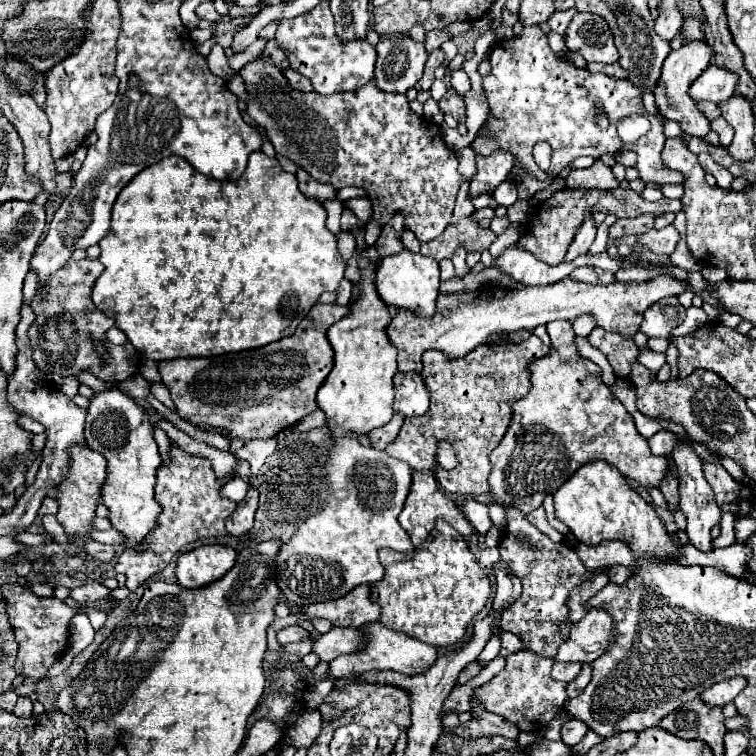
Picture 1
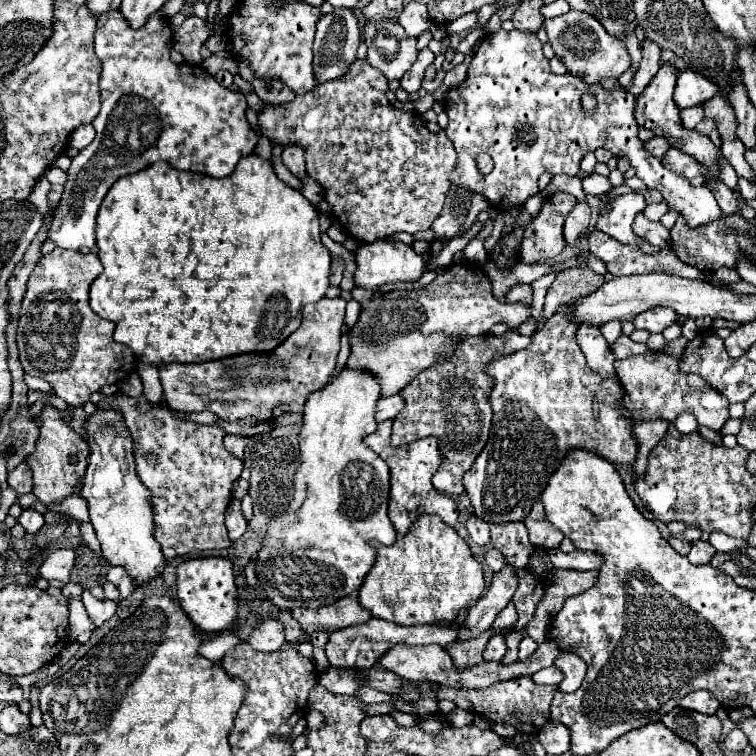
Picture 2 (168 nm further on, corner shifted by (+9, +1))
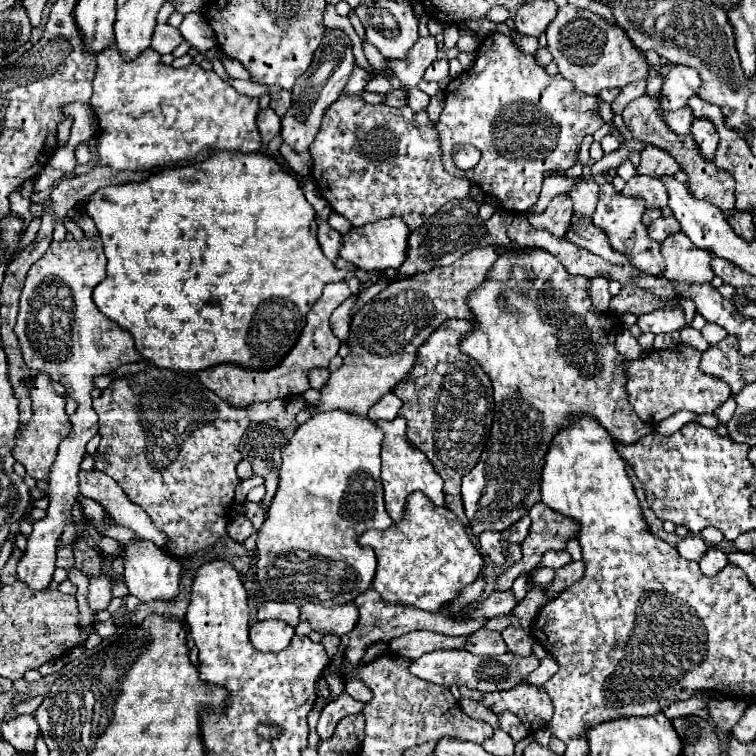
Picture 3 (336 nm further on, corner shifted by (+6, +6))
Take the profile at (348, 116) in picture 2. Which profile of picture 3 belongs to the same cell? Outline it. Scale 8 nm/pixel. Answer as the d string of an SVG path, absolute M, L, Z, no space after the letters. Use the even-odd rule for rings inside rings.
M341 93L339 99L325 111L319 133L311 145L313 169L311 175L329 201L331 209L351 221L353 227L363 227L367 223L401 217L411 231L419 229L431 215L435 215L447 201L469 197L471 183L465 179L451 177L445 173L441 161L439 131L429 121L427 111L413 111L411 107L389 107L389 105L369 105L361 93Z

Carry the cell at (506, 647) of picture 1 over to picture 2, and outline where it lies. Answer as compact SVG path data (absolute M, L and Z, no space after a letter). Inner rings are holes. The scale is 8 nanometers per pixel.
M496 634L496 636L490 638L490 642L488 642L488 646L486 646L486 650L484 650L482 656L484 656L484 660L500 662L500 660L504 658L504 654L506 654L506 642L504 642L504 636Z

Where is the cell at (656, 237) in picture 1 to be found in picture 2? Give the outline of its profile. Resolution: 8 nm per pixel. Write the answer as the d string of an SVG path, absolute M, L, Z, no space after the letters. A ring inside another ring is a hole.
M630 192L624 196L614 196L600 208L600 216L596 220L596 228L606 232L608 236L616 238L622 244L638 246L644 254L656 254L660 248L652 248L646 240L640 240L632 232L632 213L643 212L646 208L643 195L639 192Z

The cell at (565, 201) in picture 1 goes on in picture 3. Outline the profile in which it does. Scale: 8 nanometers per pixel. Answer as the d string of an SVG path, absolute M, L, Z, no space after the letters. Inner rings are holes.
M557 195L549 203L549 207L545 209L545 213L531 215L529 223L533 227L547 229L551 235L563 239L565 233L567 233L567 227L571 225L571 217L573 217L573 207L571 207L569 195Z

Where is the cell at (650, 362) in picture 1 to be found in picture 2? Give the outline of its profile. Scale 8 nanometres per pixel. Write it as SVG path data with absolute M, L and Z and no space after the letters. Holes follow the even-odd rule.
M622 334L622 336L610 346L610 352L614 354L616 360L622 360L622 358L630 358L630 356L638 356L638 354L648 352L648 346L646 346L646 344L636 344L636 342L632 342L628 336Z

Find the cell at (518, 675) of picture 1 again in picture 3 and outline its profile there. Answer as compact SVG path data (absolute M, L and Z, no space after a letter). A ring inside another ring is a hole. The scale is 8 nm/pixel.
M517 683L517 687L497 693L481 693L481 691L471 691L467 687L461 687L459 691L461 697L473 699L497 715L501 711L515 713L531 733L535 733L537 729L545 729L551 723L553 703L549 695L543 691L543 687Z

